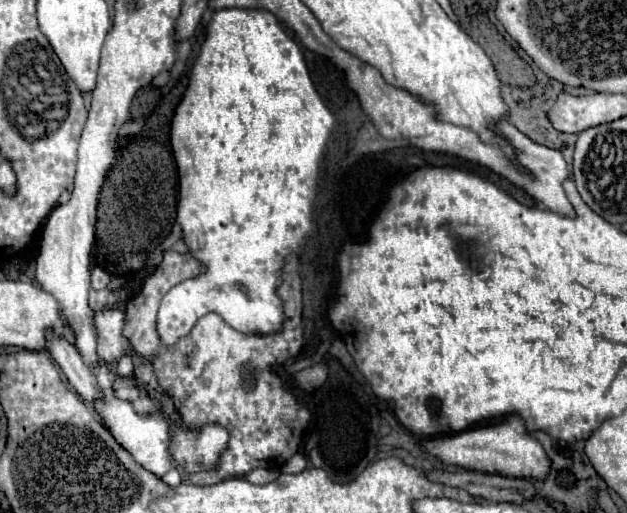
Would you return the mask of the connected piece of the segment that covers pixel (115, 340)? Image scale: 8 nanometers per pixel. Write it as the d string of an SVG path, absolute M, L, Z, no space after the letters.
M119 307L97 311L95 323L99 331L99 357L107 359L107 363L115 363L123 353L135 353L131 351L131 345L127 339L123 339L123 323L125 323L125 311Z

